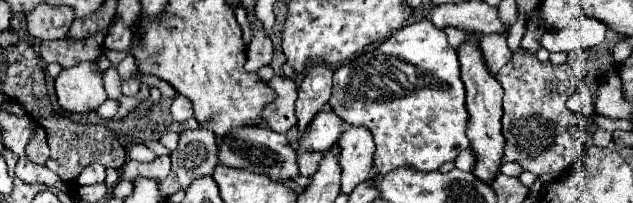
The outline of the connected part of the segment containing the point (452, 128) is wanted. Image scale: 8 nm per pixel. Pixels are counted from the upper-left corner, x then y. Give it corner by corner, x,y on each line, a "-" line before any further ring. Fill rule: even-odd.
429,20
405,24
377,48
339,66
333,72
333,96
329,104
331,110
349,126
363,126
373,134
377,148
373,154
373,168
379,176
393,172
395,168
433,172
441,164
453,162
461,150
469,148
469,140
465,136
469,114
465,108
465,86
459,76
457,50
449,46
445,32
435,28

